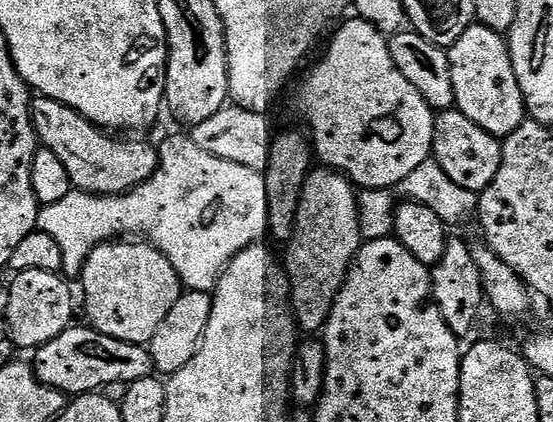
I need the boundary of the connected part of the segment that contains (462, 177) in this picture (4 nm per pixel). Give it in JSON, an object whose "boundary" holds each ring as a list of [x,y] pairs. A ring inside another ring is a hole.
{"boundary":[[[445,110],[436,117],[433,125],[432,159],[443,166],[443,174],[447,174],[455,186],[463,186],[463,190],[480,194],[484,188],[491,186],[495,174],[499,174],[501,146],[502,141],[498,137],[487,134],[483,126],[475,126],[467,114]]]}

